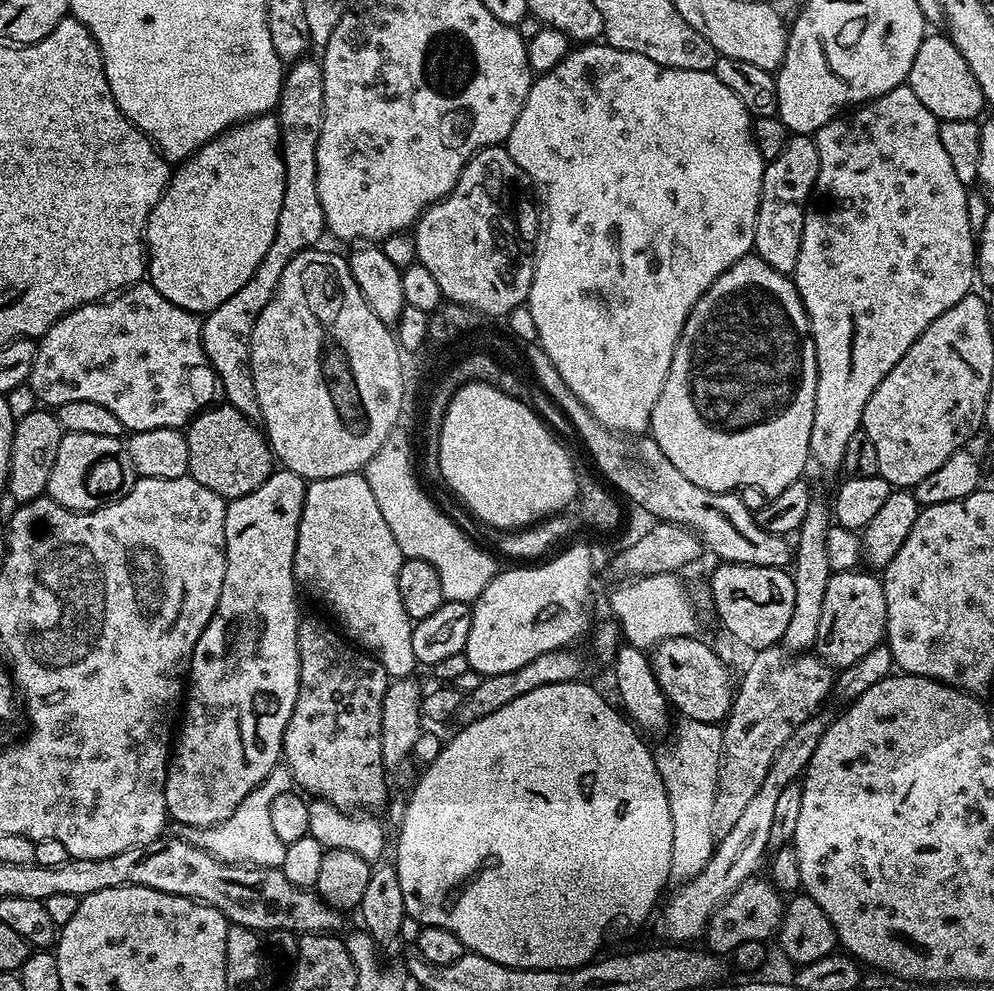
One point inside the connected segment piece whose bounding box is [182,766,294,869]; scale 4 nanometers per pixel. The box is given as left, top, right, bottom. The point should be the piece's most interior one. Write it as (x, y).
(247, 837)

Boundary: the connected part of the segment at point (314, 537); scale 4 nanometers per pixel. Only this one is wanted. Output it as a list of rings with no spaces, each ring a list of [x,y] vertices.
[[[351,472],[338,478],[314,480],[305,487],[294,554],[297,581],[303,587],[305,584],[340,619],[339,627],[361,649],[375,656],[389,678],[411,677],[415,673],[412,671],[418,668],[412,641],[414,622],[406,610],[402,610],[402,594],[398,594],[398,574],[405,559],[398,542],[394,542],[394,534],[390,534],[390,526],[386,526],[386,518],[382,518],[382,510],[378,510],[378,502],[365,476]]]

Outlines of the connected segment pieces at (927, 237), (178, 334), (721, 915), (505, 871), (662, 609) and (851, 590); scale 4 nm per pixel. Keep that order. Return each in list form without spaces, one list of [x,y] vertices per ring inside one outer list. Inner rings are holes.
[[[908,83],[898,85],[894,90],[882,94],[878,98],[869,100],[867,104],[859,105],[855,110],[847,114],[837,115],[826,126],[819,128],[814,134],[818,146],[818,178],[814,189],[814,203],[804,213],[804,225],[802,226],[802,246],[798,250],[798,262],[794,279],[796,289],[802,298],[802,306],[808,315],[810,330],[814,338],[814,350],[816,351],[816,365],[818,366],[818,386],[814,390],[814,426],[810,426],[810,446],[808,447],[811,459],[816,460],[828,472],[839,473],[844,467],[844,455],[850,438],[861,431],[862,414],[866,410],[866,402],[870,402],[870,394],[894,370],[894,366],[914,346],[914,342],[950,306],[962,302],[964,296],[973,291],[972,283],[977,283],[976,274],[976,241],[974,235],[974,220],[968,213],[969,189],[962,182],[958,182],[958,174],[954,174],[954,165],[942,147],[940,137],[940,121],[926,106],[918,94]]]
[[[151,282],[133,284],[132,287],[123,289],[119,294],[113,295],[103,302],[84,304],[80,308],[66,313],[58,322],[54,322],[54,326],[50,326],[48,333],[39,337],[36,344],[34,366],[30,370],[27,385],[32,388],[37,401],[44,406],[59,406],[71,400],[74,402],[98,402],[98,406],[106,406],[106,410],[110,410],[110,414],[115,414],[118,422],[122,422],[122,426],[129,433],[158,430],[159,428],[183,429],[205,408],[213,407],[217,403],[220,392],[220,380],[216,377],[216,371],[210,366],[202,346],[201,323],[201,317],[197,313],[182,310],[182,306],[174,306],[174,302],[170,302],[170,298],[162,298],[162,294],[158,294],[158,290]]]
[[[763,875],[751,876],[740,884],[740,889],[732,893],[708,920],[706,929],[707,947],[717,954],[731,954],[742,942],[771,941],[779,933],[784,917],[785,897],[773,886],[771,879]]]
[[[567,680],[561,684],[543,684],[538,690],[530,690],[530,694],[522,694],[514,698],[514,702],[506,702],[506,706],[494,710],[494,714],[486,714],[486,718],[478,718],[474,722],[463,725],[452,737],[447,738],[440,753],[432,762],[423,769],[420,781],[412,788],[412,797],[408,800],[408,806],[404,810],[404,817],[400,820],[400,837],[396,840],[396,868],[398,881],[401,882],[403,901],[405,902],[405,914],[409,921],[417,920],[417,925],[430,928],[450,930],[458,938],[458,942],[464,944],[465,949],[477,952],[482,958],[490,958],[507,968],[538,968],[541,970],[567,970],[569,968],[582,968],[585,964],[597,959],[600,947],[604,944],[604,935],[611,930],[612,924],[620,928],[636,928],[652,912],[652,907],[661,899],[660,891],[670,884],[670,849],[674,843],[674,818],[670,818],[670,802],[666,794],[666,786],[662,782],[662,774],[656,769],[656,757],[653,749],[644,745],[645,737],[634,727],[631,720],[615,703],[612,704],[596,688],[588,684],[580,684]]]
[[[654,574],[637,576],[620,582],[612,592],[612,612],[616,615],[622,636],[635,648],[651,650],[656,645],[679,636],[696,636],[696,612],[686,589],[680,585],[681,577],[676,574]]]
[[[868,570],[833,572],[830,582],[826,582],[826,598],[822,602],[822,619],[818,622],[815,655],[836,670],[854,666],[854,662],[858,662],[858,658],[866,658],[874,646],[885,643],[887,630],[883,579]]]

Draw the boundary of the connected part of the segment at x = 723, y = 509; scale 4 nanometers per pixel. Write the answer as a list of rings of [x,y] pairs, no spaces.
[[[566,382],[560,383],[558,394],[549,394],[547,399],[568,415],[581,442],[588,447],[597,470],[621,497],[629,496],[642,511],[656,516],[652,518],[657,521],[686,526],[700,537],[700,543],[709,553],[713,552],[717,556],[717,561],[783,569],[791,565],[794,559],[793,545],[785,537],[762,530],[753,509],[748,509],[747,502],[740,497],[743,495],[735,491],[711,492],[702,490],[702,486],[694,486],[694,482],[684,477],[678,466],[674,466],[674,462],[670,462],[670,458],[662,454],[658,442],[651,435],[621,434],[602,426],[602,422],[598,422],[598,418],[590,414],[590,410],[576,397],[574,390],[566,386]]]

